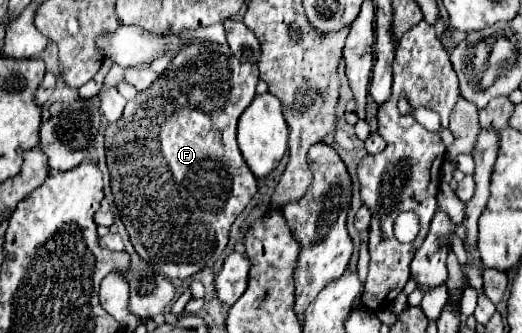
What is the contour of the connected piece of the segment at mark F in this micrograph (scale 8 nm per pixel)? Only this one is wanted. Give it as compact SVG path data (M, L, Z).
M202 42L188 44L174 56L174 60L170 62L168 74L166 76L158 76L158 80L152 82L150 88L140 90L136 94L136 98L126 104L120 120L106 128L106 134L104 134L106 164L108 164L108 170L110 170L110 186L112 186L116 208L120 210L120 220L126 226L126 232L128 232L130 242L132 242L134 250L138 252L138 256L142 260L146 260L154 270L158 270L160 274L164 274L164 276L168 276L172 280L174 278L184 280L184 278L196 274L202 268L214 266L214 262L220 258L220 254L224 252L224 248L228 244L228 232L230 232L232 222L244 210L244 206L252 200L252 196L258 192L256 178L254 178L252 170L248 168L248 164L244 162L244 158L242 158L242 154L238 150L238 144L236 144L236 124L238 124L240 114L254 100L256 82L258 82L258 66L256 64L244 64L244 62L236 60L232 56L228 44L216 44L216 42L212 42L210 46L206 46Z

